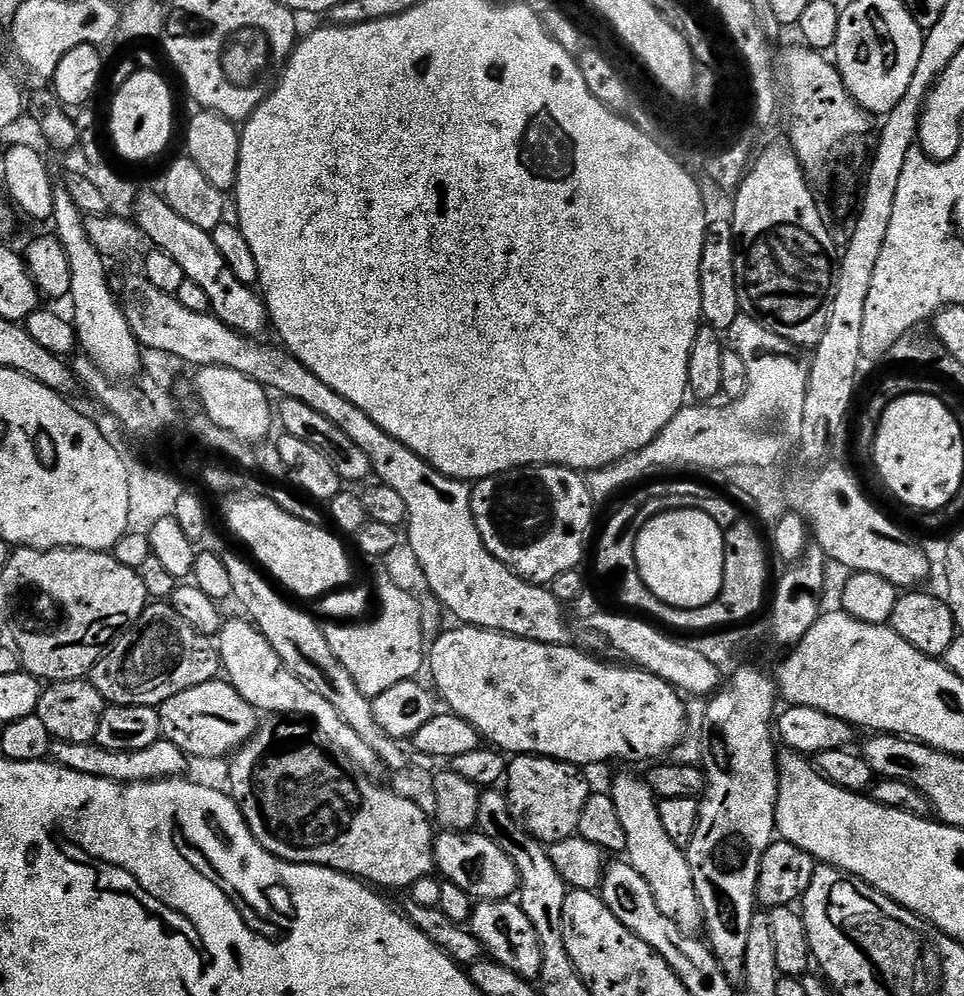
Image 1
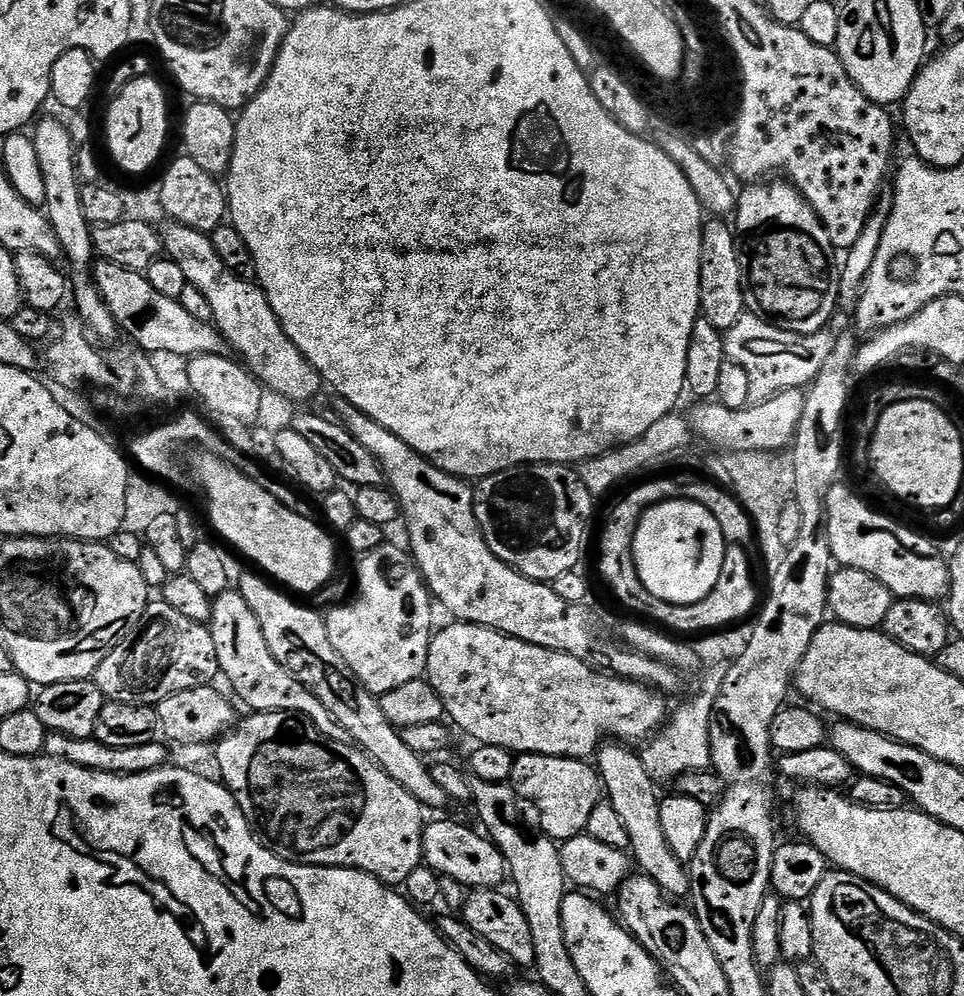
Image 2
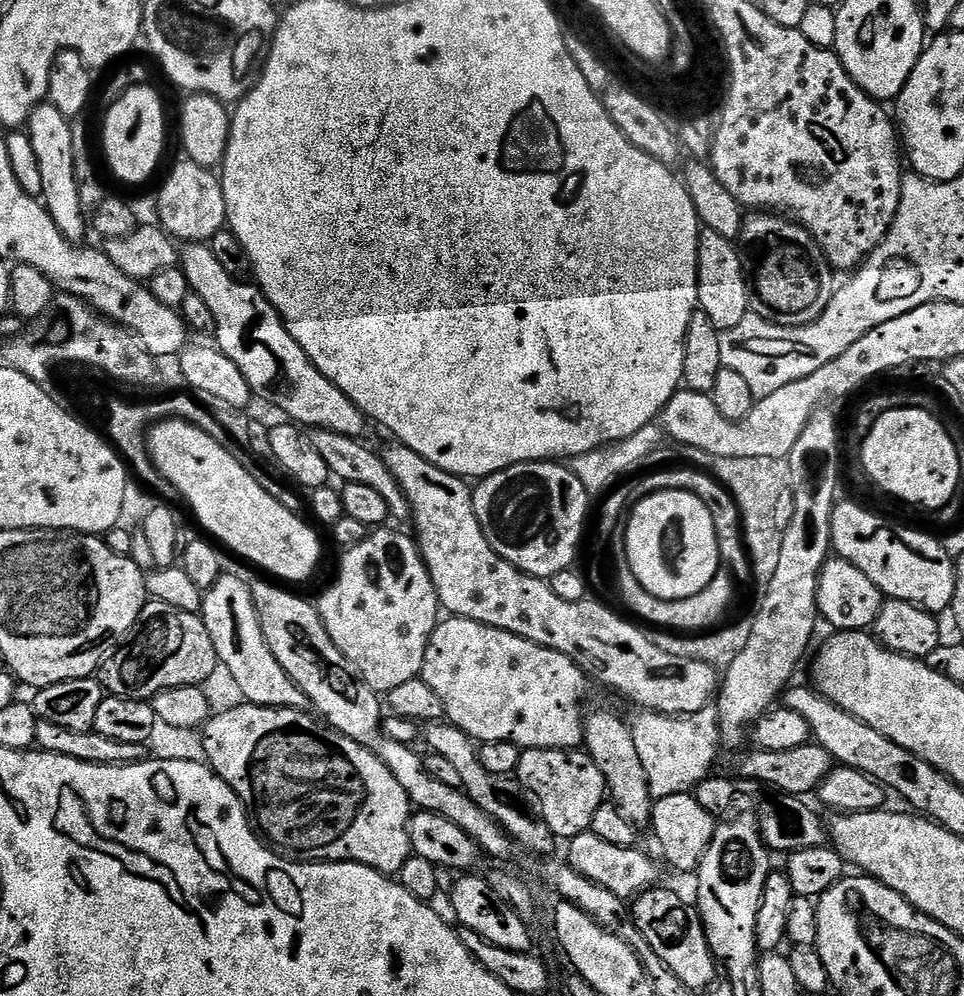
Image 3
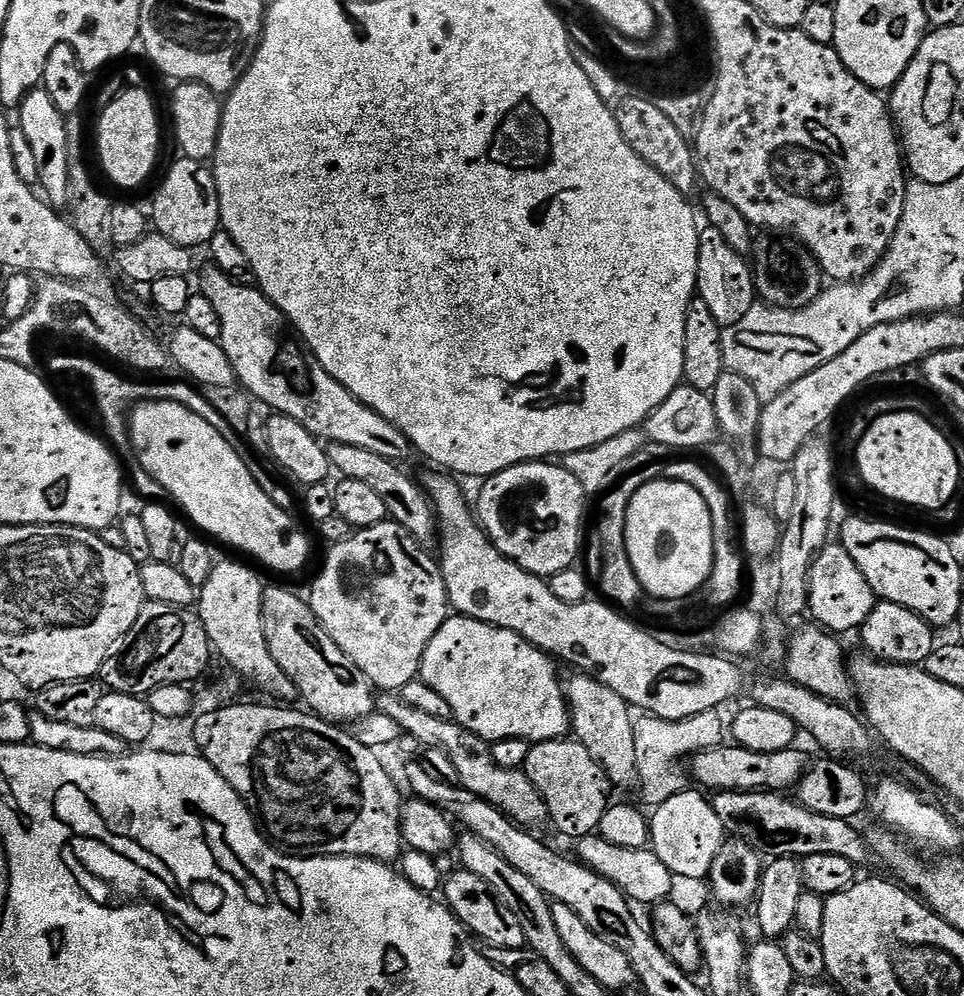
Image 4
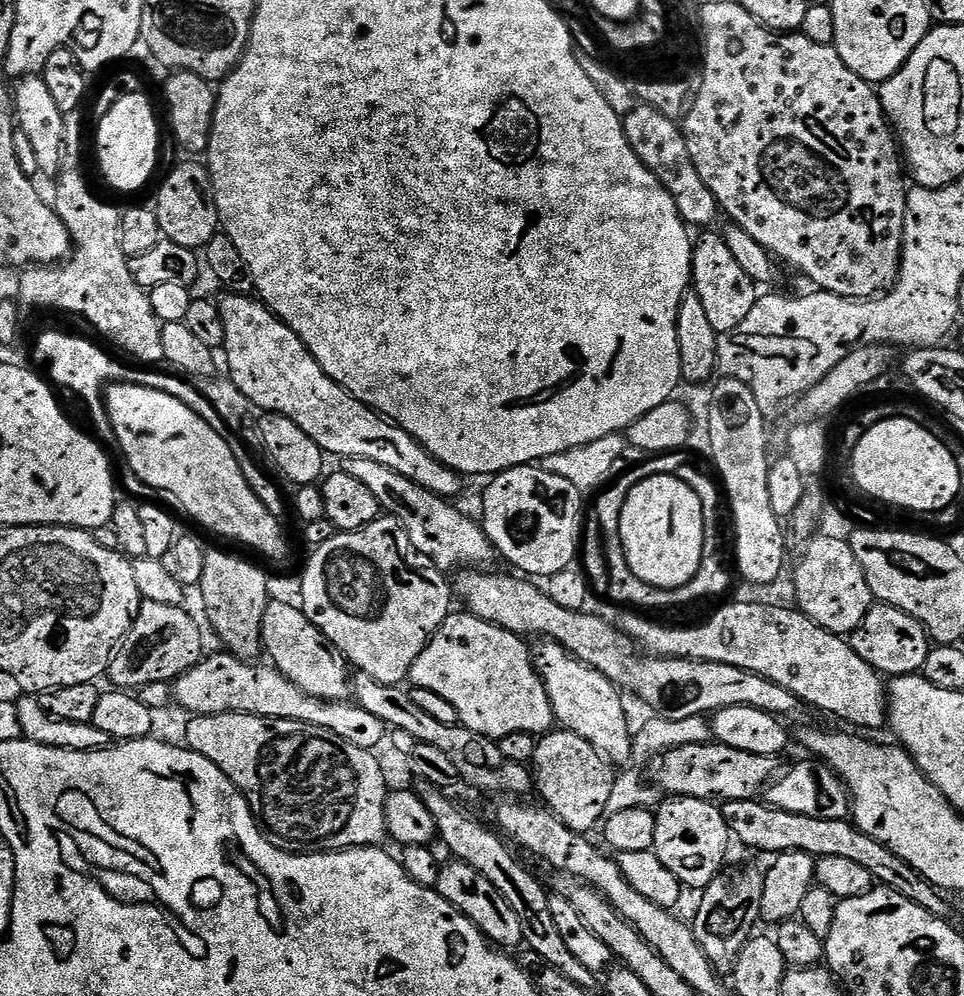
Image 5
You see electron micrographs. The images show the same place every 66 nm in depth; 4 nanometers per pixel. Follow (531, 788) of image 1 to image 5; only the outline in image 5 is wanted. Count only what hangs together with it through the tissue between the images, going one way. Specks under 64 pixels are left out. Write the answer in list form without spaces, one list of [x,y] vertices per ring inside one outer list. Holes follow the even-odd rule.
[[[563,730],[541,735],[530,767],[535,791],[540,791],[539,799],[567,828],[588,834],[596,823],[597,827],[605,819],[606,802],[613,793],[617,773],[613,765],[586,742],[586,738],[578,738],[578,734]]]

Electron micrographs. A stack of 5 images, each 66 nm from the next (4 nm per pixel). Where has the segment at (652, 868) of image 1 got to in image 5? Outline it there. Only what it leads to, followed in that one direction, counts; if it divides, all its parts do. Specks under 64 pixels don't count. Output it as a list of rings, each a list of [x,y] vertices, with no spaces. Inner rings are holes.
[[[545,639],[537,644],[540,645],[531,649],[532,662],[546,686],[552,702],[552,712],[556,715],[556,724],[565,732],[586,738],[586,742],[590,742],[590,746],[594,746],[594,750],[615,767],[622,768],[619,766],[630,764],[633,759],[633,735],[626,723],[621,689],[600,671],[569,654],[561,644]]]

